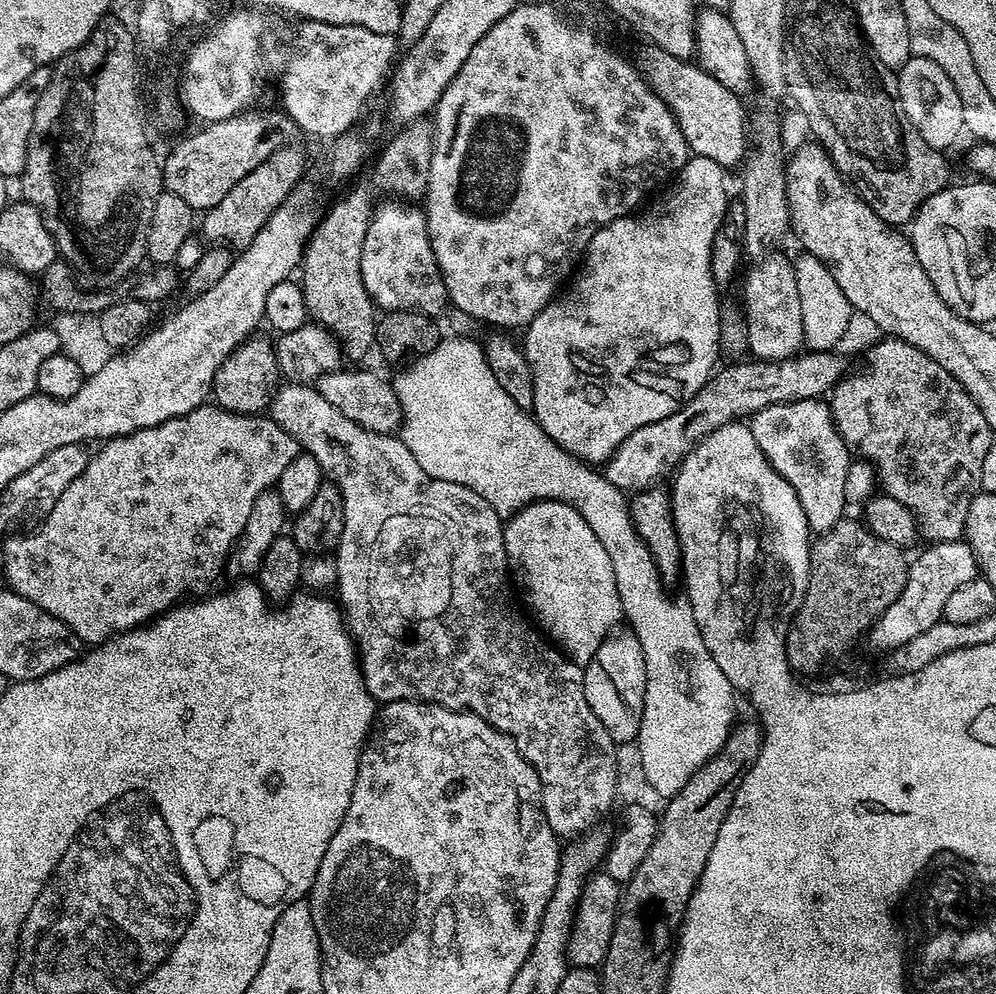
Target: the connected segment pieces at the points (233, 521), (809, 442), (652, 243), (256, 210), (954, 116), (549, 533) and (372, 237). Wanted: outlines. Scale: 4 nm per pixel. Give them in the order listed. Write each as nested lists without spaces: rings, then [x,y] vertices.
[[[208,402],[190,410],[190,414],[170,418],[158,426],[143,428],[125,436],[115,436],[112,440],[103,441],[97,448],[100,449],[94,452],[82,474],[74,478],[70,486],[66,486],[65,492],[46,512],[43,517],[45,520],[33,532],[28,532],[25,536],[12,536],[4,544],[4,576],[8,579],[5,580],[7,587],[22,598],[34,602],[34,606],[46,610],[46,614],[54,614],[54,618],[61,620],[88,646],[103,644],[112,636],[130,632],[141,624],[148,623],[149,620],[155,620],[185,598],[203,593],[205,591],[203,588],[219,572],[225,571],[228,556],[246,526],[246,518],[250,518],[250,509],[254,507],[258,494],[269,491],[279,481],[282,470],[286,470],[286,466],[290,466],[290,462],[302,452],[296,439],[267,415],[247,416],[237,412],[227,412],[225,408],[213,406]]]
[[[823,399],[766,406],[752,415],[750,427],[770,466],[794,486],[809,529],[816,534],[831,530],[845,515],[846,474],[854,462],[853,453],[838,434],[831,407]]]
[[[701,156],[689,158],[671,181],[672,196],[666,197],[661,204],[656,204],[653,208],[645,207],[635,214],[618,218],[596,231],[583,254],[582,267],[579,269],[580,277],[579,272],[575,277],[576,285],[569,292],[561,291],[526,325],[525,332],[528,333],[525,334],[524,340],[522,339],[522,347],[533,376],[531,415],[559,448],[572,456],[577,456],[579,460],[585,462],[609,460],[616,447],[626,438],[630,438],[630,434],[634,434],[638,426],[650,426],[650,422],[658,422],[674,414],[686,401],[694,398],[694,394],[698,394],[700,387],[717,367],[716,355],[720,352],[720,300],[716,297],[718,287],[711,274],[711,252],[715,235],[724,221],[730,201],[730,194],[724,189],[724,176],[726,170],[721,164],[714,162],[714,158]]]
[[[285,146],[278,149],[262,166],[254,166],[218,206],[207,209],[204,216],[204,232],[202,236],[205,241],[216,246],[227,246],[232,250],[243,250],[248,247],[258,230],[266,226],[270,214],[278,210],[278,206],[287,200],[291,192],[295,192],[300,180],[304,176],[304,152],[297,146]]]
[[[912,55],[896,72],[896,81],[902,110],[906,110],[906,118],[914,122],[914,130],[922,134],[926,146],[948,150],[959,136],[965,135],[962,101],[958,98],[958,90],[954,90],[954,82],[950,82],[942,66],[930,62],[930,58]]]
[[[535,500],[533,504],[527,504],[522,511],[507,517],[506,523],[504,524],[504,549],[506,550],[508,567],[514,573],[515,583],[517,585],[519,585],[518,583],[521,584],[520,588],[518,586],[519,593],[520,590],[524,593],[524,600],[528,603],[529,608],[527,608],[527,611],[530,613],[530,616],[530,611],[532,611],[533,617],[531,616],[531,619],[538,625],[539,631],[555,645],[562,646],[562,651],[569,660],[581,666],[588,664],[590,658],[594,658],[598,646],[602,646],[604,639],[619,625],[616,623],[621,623],[622,613],[620,610],[618,590],[613,581],[614,568],[610,562],[610,554],[606,554],[606,546],[602,546],[602,542],[598,542],[598,536],[594,534],[594,530],[590,530],[590,526],[586,523],[586,518],[582,518],[582,514],[578,514],[578,512],[566,502],[558,502],[557,500]]]
[[[392,202],[389,208],[377,207],[366,230],[366,242],[362,246],[360,269],[362,282],[366,286],[368,296],[377,309],[390,312],[423,312],[425,316],[439,317],[439,312],[449,307],[448,291],[444,285],[444,275],[440,272],[438,262],[434,258],[434,250],[430,246],[428,227],[423,211],[408,202]]]

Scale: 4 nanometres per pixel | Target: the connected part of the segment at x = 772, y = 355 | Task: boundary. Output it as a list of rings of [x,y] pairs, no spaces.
[[[768,254],[757,259],[744,280],[744,320],[748,323],[748,348],[757,360],[789,360],[804,344],[802,322],[802,285],[797,282],[793,261],[784,256]]]

